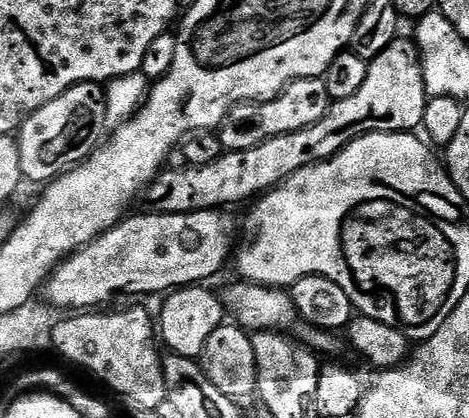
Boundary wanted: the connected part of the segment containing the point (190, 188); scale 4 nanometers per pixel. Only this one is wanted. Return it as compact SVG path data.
M399 36L369 63L363 88L347 100L333 102L329 107L329 117L319 120L319 124L250 144L246 150L228 151L203 167L166 169L149 184L145 197L152 205L152 211L161 214L189 214L191 211L217 210L239 202L252 203L258 196L269 193L295 176L295 172L312 166L314 162L326 162L328 158L335 157L363 134L416 131L425 121L426 101L420 48L412 37Z

